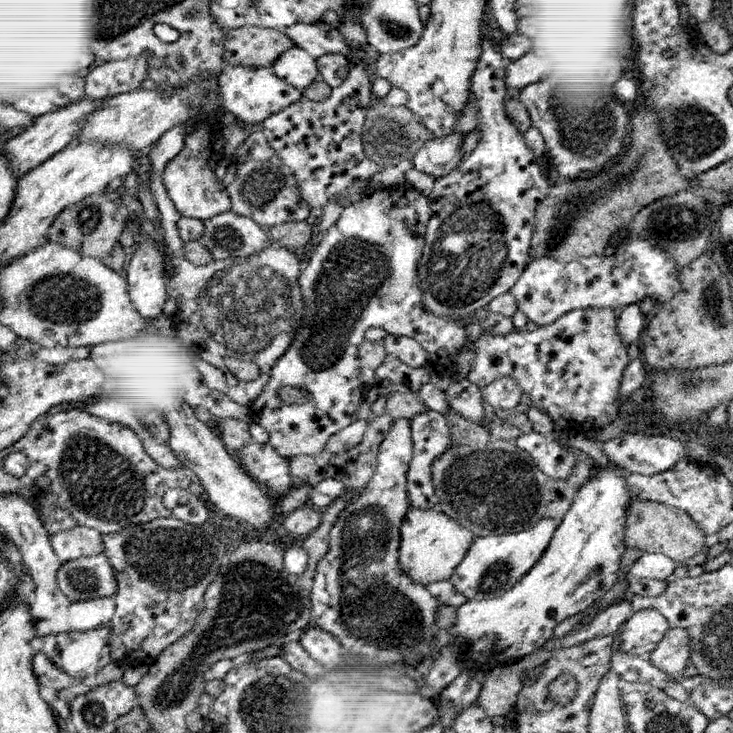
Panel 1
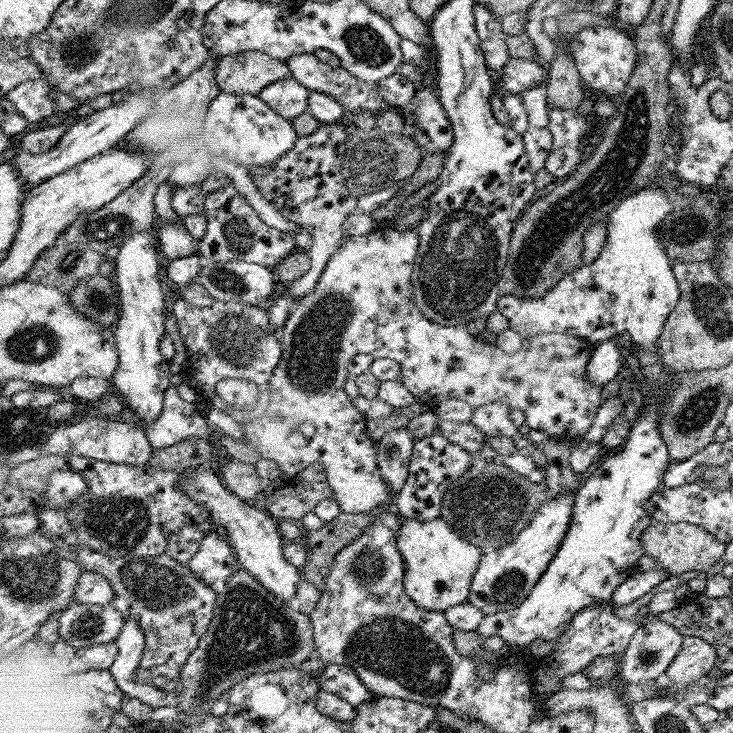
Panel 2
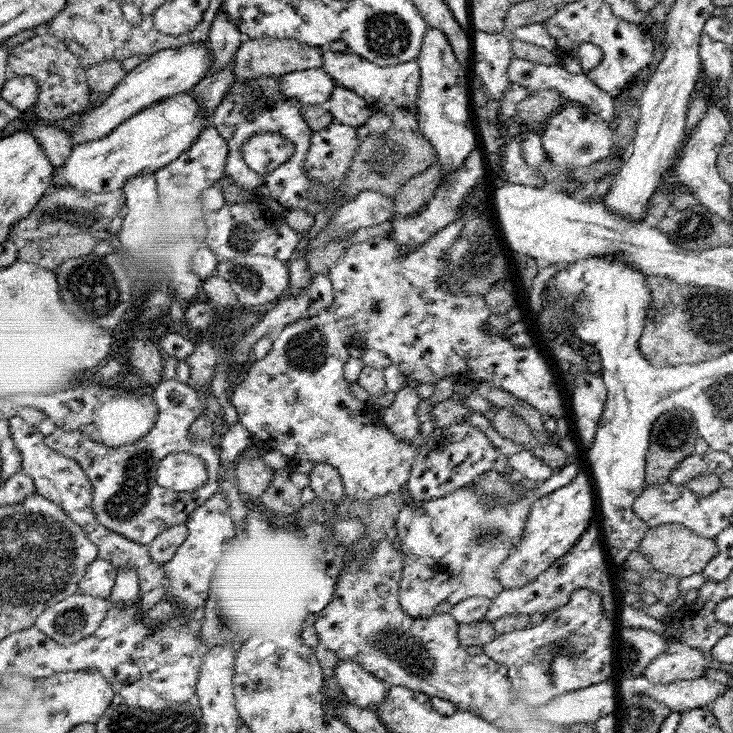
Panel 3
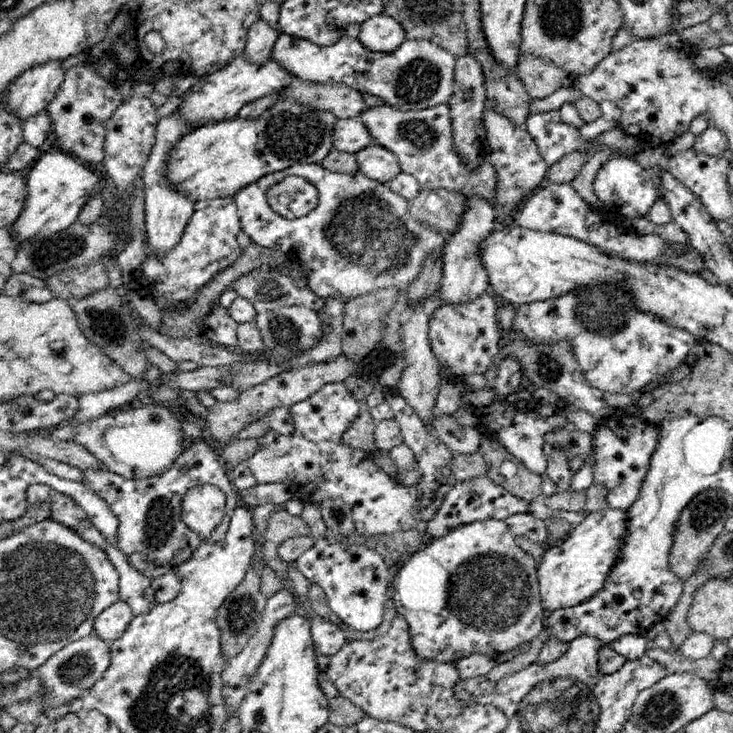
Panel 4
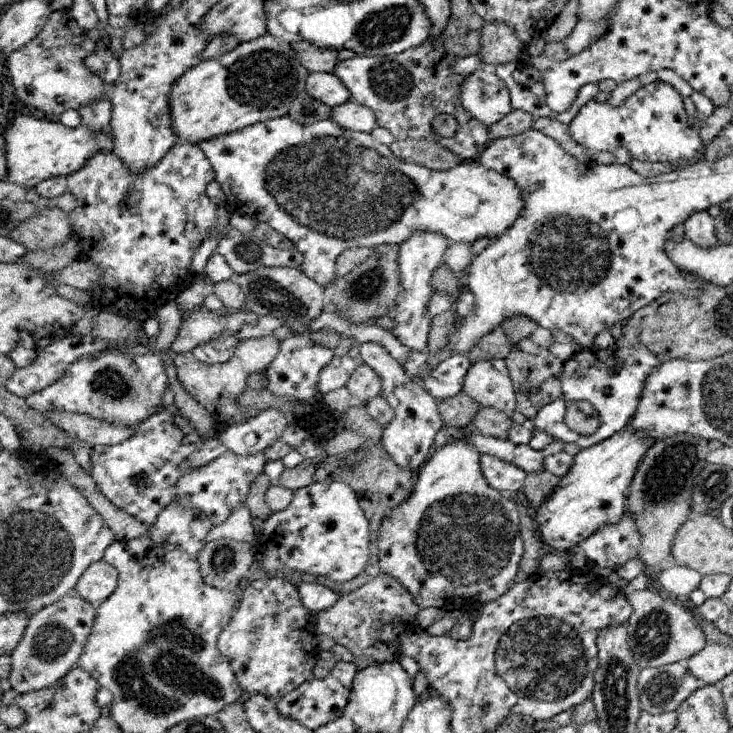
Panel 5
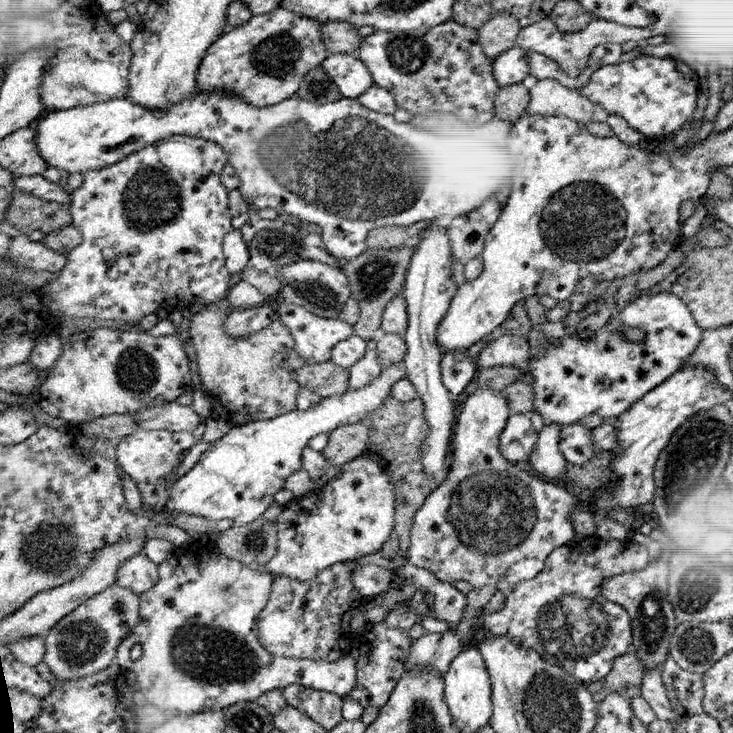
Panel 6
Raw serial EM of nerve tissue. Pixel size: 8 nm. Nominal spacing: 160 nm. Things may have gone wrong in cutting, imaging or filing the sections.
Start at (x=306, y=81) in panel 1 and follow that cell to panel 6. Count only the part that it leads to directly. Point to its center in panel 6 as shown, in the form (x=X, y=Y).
(x=352, y=77)

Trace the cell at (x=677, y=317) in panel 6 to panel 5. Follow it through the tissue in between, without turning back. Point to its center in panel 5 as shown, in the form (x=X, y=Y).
(x=613, y=380)

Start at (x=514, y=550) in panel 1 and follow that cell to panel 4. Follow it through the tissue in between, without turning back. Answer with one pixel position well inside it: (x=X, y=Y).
(x=576, y=570)

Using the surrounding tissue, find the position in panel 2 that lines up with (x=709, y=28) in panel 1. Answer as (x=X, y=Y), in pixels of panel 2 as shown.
(x=687, y=39)

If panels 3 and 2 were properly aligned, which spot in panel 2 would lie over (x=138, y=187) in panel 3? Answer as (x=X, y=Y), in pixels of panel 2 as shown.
(x=129, y=200)

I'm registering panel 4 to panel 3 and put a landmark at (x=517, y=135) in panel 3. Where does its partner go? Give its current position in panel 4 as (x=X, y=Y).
(x=567, y=188)

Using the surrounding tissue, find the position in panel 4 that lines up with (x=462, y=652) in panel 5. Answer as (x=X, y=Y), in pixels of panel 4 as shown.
(x=479, y=705)

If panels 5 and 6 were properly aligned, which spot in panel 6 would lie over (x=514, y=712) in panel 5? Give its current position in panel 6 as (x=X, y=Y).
(x=549, y=684)

